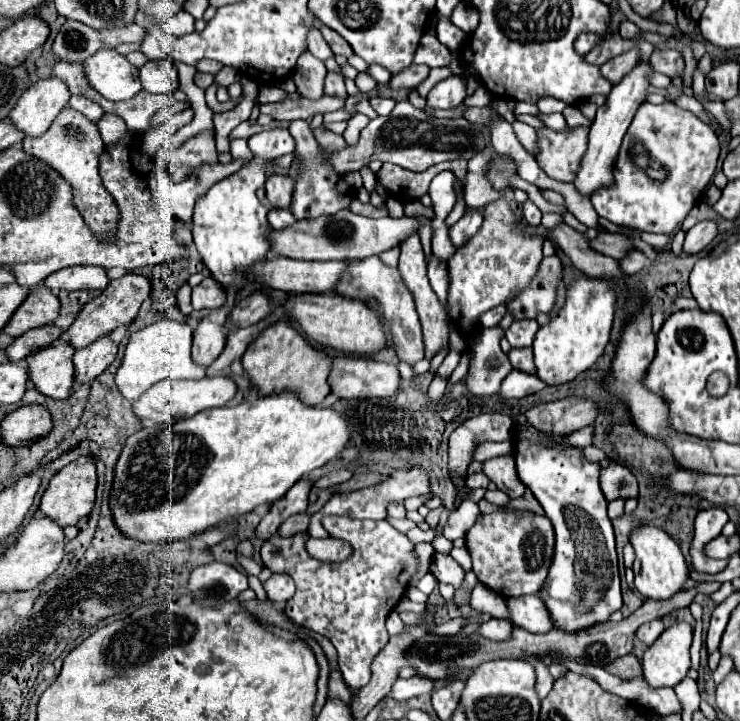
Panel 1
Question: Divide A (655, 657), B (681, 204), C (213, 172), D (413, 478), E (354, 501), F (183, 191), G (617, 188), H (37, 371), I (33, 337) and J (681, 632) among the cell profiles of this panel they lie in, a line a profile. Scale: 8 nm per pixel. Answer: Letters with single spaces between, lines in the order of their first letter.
A J
B G
C F
D E
H
I

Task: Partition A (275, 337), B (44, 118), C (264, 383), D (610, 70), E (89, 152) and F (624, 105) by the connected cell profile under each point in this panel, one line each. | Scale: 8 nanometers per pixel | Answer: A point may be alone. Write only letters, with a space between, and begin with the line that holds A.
A C
B
D
E
F

